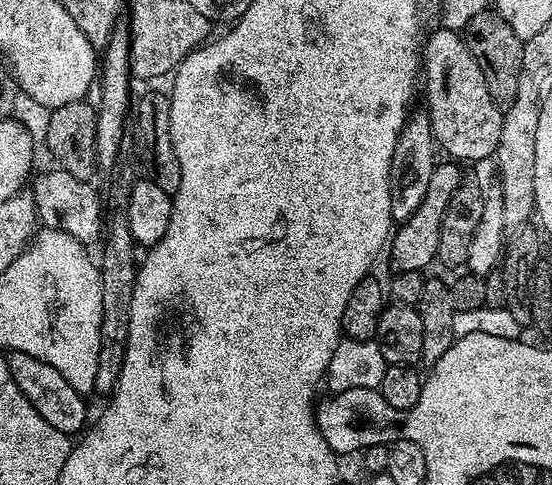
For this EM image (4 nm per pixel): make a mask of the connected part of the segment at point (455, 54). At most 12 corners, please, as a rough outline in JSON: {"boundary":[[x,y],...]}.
{"boundary":[[460,31],[419,52],[436,147],[496,157],[503,109]]}

